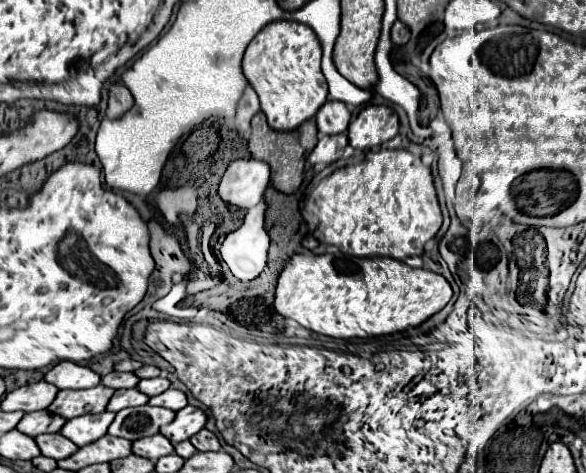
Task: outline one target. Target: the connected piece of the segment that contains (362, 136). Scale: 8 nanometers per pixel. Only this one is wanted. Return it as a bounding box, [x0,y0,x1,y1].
[347,106,399,149]

